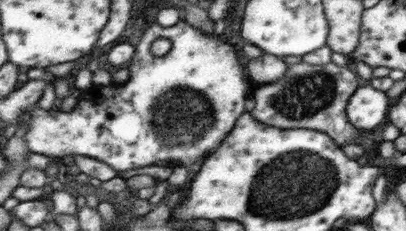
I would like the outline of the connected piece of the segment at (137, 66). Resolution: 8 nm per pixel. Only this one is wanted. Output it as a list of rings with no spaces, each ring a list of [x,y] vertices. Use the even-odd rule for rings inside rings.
[[[178,21],[169,27],[149,26],[139,37],[128,66],[128,80],[115,87],[88,85],[79,93],[70,111],[47,111],[33,108],[25,140],[34,153],[68,160],[71,155],[85,156],[104,162],[117,173],[127,169],[156,165],[159,159],[191,165],[195,159],[211,153],[225,133],[233,128],[235,119],[245,111],[245,77],[239,69],[239,59],[231,45],[203,35],[199,29]],[[155,39],[169,39],[170,48],[162,56],[151,54],[149,47]]]

